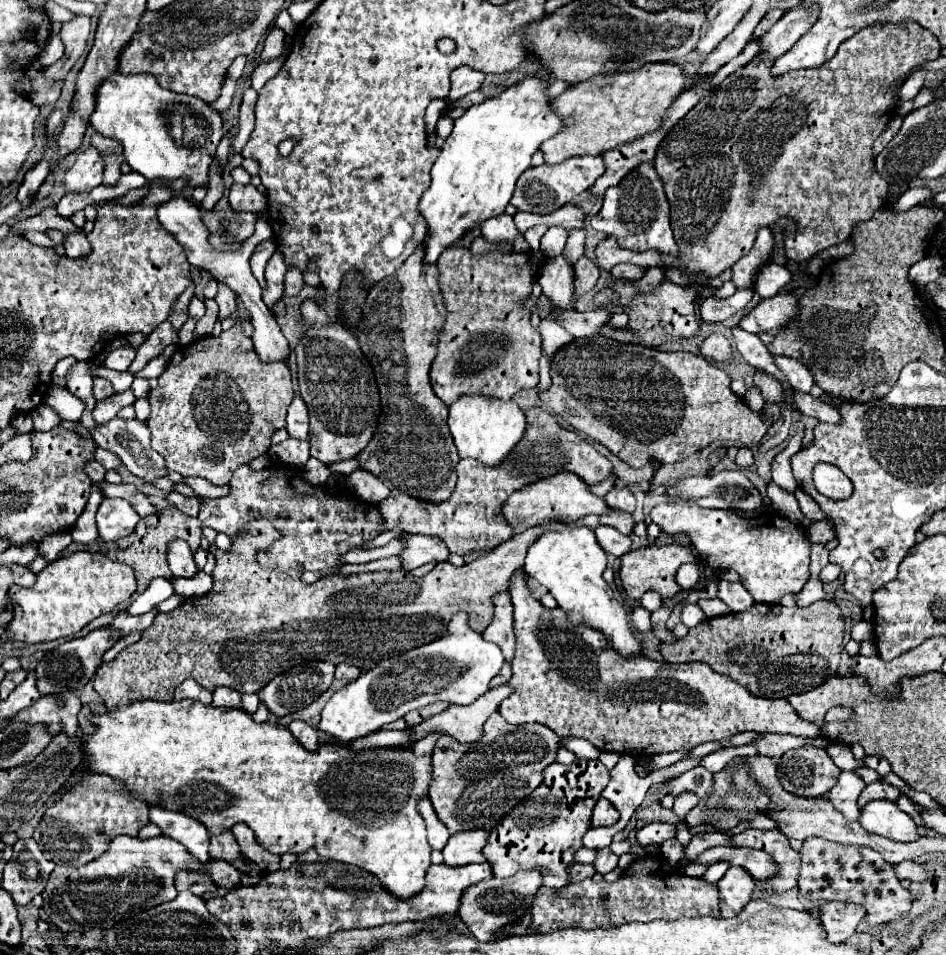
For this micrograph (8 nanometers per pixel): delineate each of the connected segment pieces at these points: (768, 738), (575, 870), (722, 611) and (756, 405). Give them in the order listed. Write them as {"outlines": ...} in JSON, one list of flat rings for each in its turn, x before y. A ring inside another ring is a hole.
{"outlines":[[[765,733,763,739,755,741,757,749,761,755,767,755,771,759,779,759,785,751,795,749,795,747,807,747,807,739,805,737,793,737,793,735,773,735,773,733]],[[577,863,577,865,573,865,571,867,571,871,569,871,569,877,571,877,571,883,579,883,579,881,583,881,583,879,587,879,587,877,593,877,595,875,595,867,593,867,593,863]],[[699,599,697,605,705,613,707,619,713,619,717,615,727,615,729,613,729,607,725,607,725,603,721,603,721,599]],[[753,389,747,392,745,401,752,411,761,411,763,405,765,405,765,401,763,401,763,397,761,397,761,393,758,389]]]}

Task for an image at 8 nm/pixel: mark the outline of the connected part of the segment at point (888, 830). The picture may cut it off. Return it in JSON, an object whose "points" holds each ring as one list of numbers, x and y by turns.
{"points":[[869,801,861,809,859,823,869,833,901,843,911,843,921,837,913,819,907,813,903,813,893,801]]}

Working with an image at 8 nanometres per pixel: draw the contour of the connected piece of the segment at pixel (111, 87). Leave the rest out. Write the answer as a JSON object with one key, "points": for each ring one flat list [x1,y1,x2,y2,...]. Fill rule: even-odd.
{"points":[[117,73,101,83,97,93,97,107,91,115,91,127,107,137,119,139,125,145,125,159,133,171,141,173,145,179,185,179,189,187,209,187,209,167,215,157,215,149,223,137,223,119,217,119,217,111,213,111,201,99,193,99,189,95,173,93,163,89,153,75,123,75],[179,115,179,123,183,133,173,135,173,117]]}

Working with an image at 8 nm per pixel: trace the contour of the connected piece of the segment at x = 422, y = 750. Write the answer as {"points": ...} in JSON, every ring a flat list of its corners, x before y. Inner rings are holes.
{"points":[[439,733,428,735,425,739,418,741,413,746,413,751,417,757,432,754,437,739,440,737]]}

